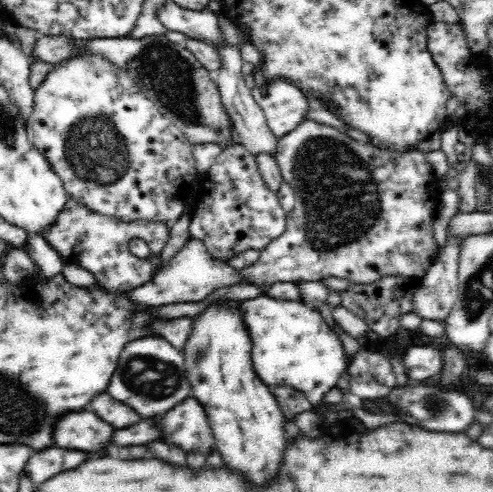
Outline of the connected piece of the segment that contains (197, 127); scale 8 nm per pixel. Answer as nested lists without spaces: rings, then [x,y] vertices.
[[[149,35],[141,39],[93,39],[83,53],[99,53],[119,69],[127,71],[127,75],[133,77],[133,81],[143,89],[145,97],[149,97],[157,105],[157,109],[185,133],[185,137],[193,145],[209,141],[225,143],[225,147],[233,145],[229,129],[231,121],[221,103],[217,83],[211,79],[207,67],[203,67],[185,45],[171,43],[165,35]]]

